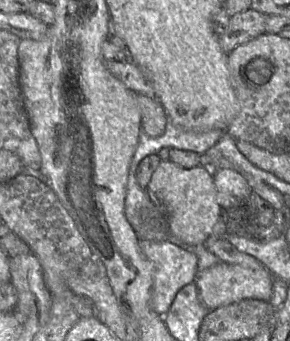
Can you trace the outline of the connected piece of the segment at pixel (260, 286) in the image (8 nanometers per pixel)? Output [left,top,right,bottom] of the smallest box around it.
[195,262,274,310]

